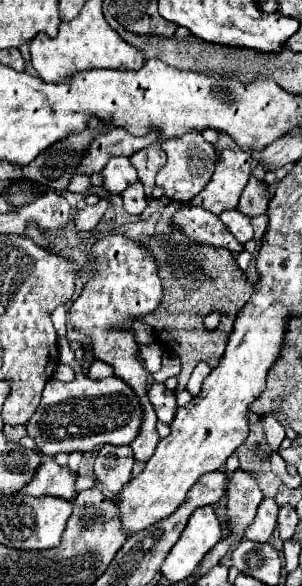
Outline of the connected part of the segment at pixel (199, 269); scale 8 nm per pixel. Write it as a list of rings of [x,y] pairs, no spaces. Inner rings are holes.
[[[170,231],[168,235],[154,233],[144,237],[142,241],[148,245],[148,249],[152,249],[156,265],[160,265],[164,297],[160,305],[148,317],[140,317],[140,321],[150,325],[154,329],[154,337],[178,355],[182,363],[182,371],[178,375],[178,389],[184,389],[196,363],[206,361],[212,369],[214,365],[218,365],[226,349],[234,319],[254,293],[254,285],[246,281],[244,273],[238,269],[228,249],[196,245],[194,241],[188,241],[180,231]],[[214,309],[222,313],[220,325],[216,331],[206,331],[202,321]]]

